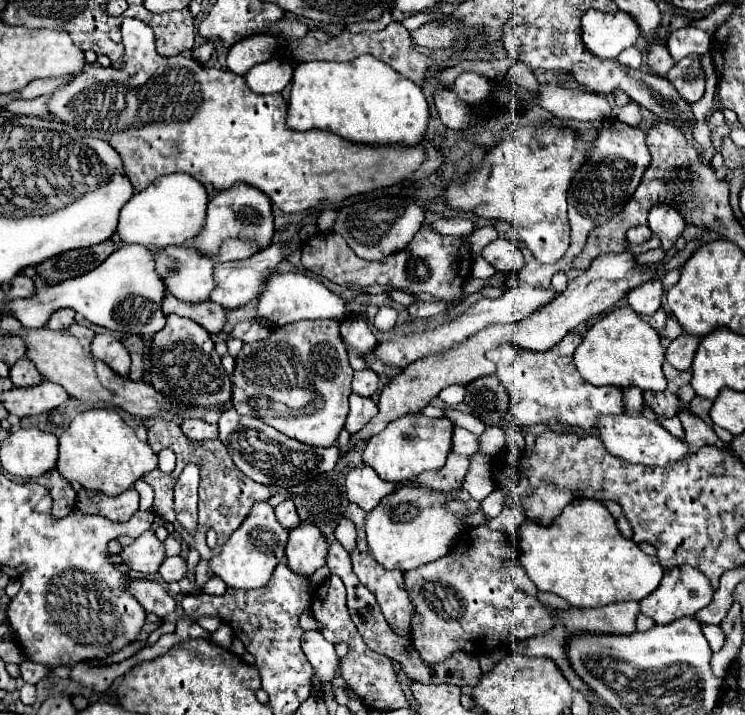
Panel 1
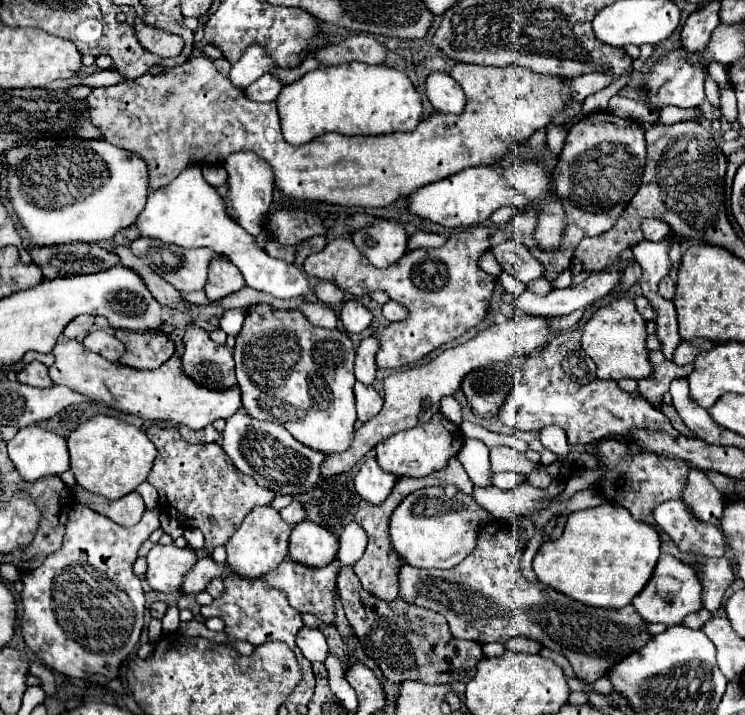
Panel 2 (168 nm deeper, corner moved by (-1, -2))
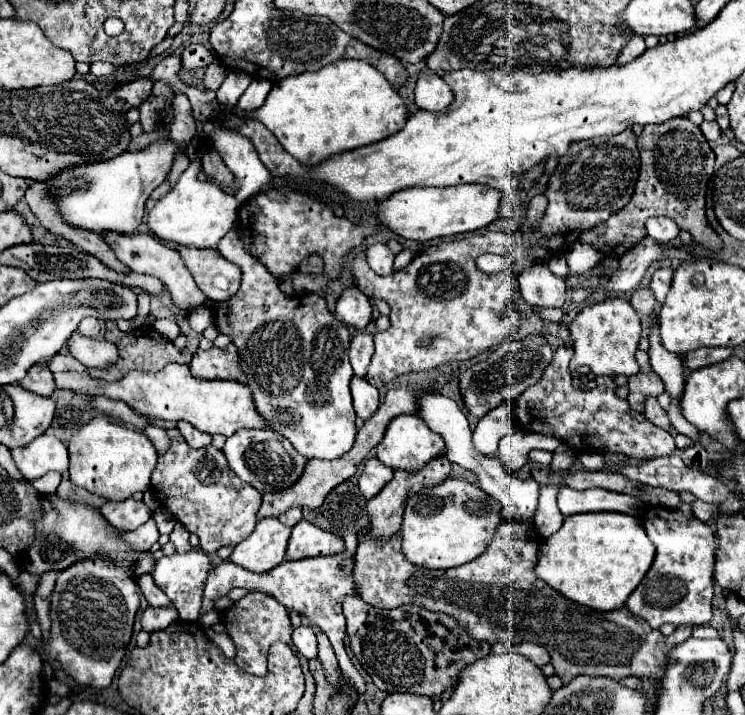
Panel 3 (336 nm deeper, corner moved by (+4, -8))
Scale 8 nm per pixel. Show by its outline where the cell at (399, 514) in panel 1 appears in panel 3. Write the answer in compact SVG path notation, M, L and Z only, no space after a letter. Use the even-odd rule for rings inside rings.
M447 478L409 498L399 530L401 550L415 566L429 570L455 568L471 562L487 548L499 522L501 508L493 498L465 480Z

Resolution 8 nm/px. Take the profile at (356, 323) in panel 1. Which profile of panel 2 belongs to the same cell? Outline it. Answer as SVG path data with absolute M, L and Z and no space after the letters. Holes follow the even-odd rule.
M356 300L344 302L340 318L342 318L342 324L344 324L346 332L354 332L354 334L366 330L372 322L370 310L362 302L356 302Z

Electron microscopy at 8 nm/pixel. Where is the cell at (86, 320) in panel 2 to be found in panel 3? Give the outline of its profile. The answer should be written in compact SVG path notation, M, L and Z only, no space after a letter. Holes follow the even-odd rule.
M85 318L85 320L79 324L77 332L83 334L83 336L97 336L97 334L101 332L101 322L95 320L95 318Z

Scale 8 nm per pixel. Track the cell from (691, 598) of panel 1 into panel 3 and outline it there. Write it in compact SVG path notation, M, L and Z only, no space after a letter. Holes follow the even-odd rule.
M689 504L679 508L649 506L643 512L643 526L647 536L657 548L653 566L627 598L625 606L633 616L649 622L651 628L661 624L707 624L713 616L713 566L715 566L715 534L713 530L697 520Z

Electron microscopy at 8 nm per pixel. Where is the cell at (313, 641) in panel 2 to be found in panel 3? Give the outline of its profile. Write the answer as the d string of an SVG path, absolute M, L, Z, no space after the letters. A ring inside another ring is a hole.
M299 626L293 630L293 644L295 648L307 658L307 660L313 660L317 658L317 636L315 636L315 630L311 626Z

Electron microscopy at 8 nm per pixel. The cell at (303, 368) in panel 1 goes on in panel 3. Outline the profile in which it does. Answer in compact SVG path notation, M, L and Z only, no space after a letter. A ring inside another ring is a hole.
M237 224L223 236L219 242L219 254L227 258L229 262L235 262L241 272L243 280L239 286L239 292L231 296L225 302L211 304L215 314L217 328L231 336L233 344L239 352L239 366L247 376L247 386L251 388L253 404L259 412L259 416L265 420L265 424L291 440L293 448L305 456L311 458L323 458L323 460L335 460L351 450L355 442L355 410L351 404L351 392L349 382L353 378L353 370L349 364L349 332L347 326L341 324L329 310L327 302L321 294L297 294L297 296L285 296L277 284L271 272L255 260L251 254L245 252Z

